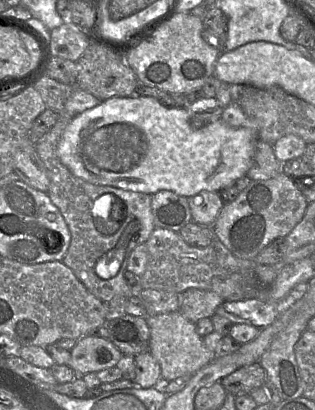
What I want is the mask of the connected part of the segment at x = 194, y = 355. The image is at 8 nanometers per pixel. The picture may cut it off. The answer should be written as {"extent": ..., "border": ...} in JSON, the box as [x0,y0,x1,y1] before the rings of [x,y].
{"extent":[146,311,216,383],"border":[[[180,311],[149,316],[146,322],[150,330],[149,351],[160,364],[162,383],[193,375],[216,358],[197,333],[196,324],[187,320]]]}

